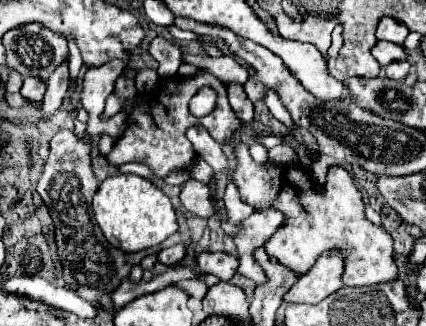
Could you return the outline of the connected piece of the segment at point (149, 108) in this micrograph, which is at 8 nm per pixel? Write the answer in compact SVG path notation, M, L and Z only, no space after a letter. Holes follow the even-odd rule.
M197 70L197 74L191 78L181 78L181 76L161 78L157 86L145 94L159 94L159 96L137 96L133 110L127 114L127 128L117 138L113 150L107 156L107 162L113 166L121 166L127 162L141 162L147 164L159 178L165 178L173 170L187 170L197 156L191 142L185 136L187 128L195 124L205 124L209 134L219 144L227 144L241 128L241 120L235 116L235 112L227 102L227 86L219 78L215 78L209 70ZM203 86L211 86L217 92L219 100L217 100L217 108L209 116L197 118L189 112L189 100Z

